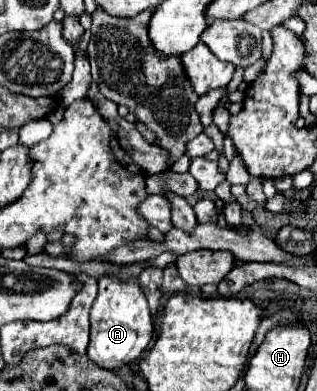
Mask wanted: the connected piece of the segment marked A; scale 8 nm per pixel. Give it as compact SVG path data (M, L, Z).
M101 276L99 292L91 308L91 340L87 356L101 368L117 370L139 358L141 352L151 342L151 336L153 336L153 320L137 278L123 282L115 276Z

